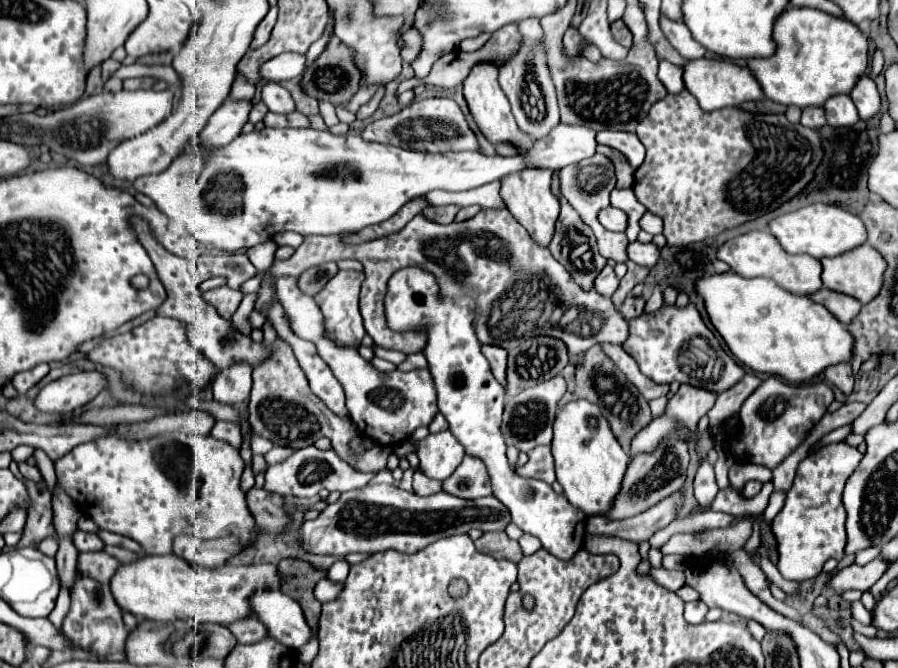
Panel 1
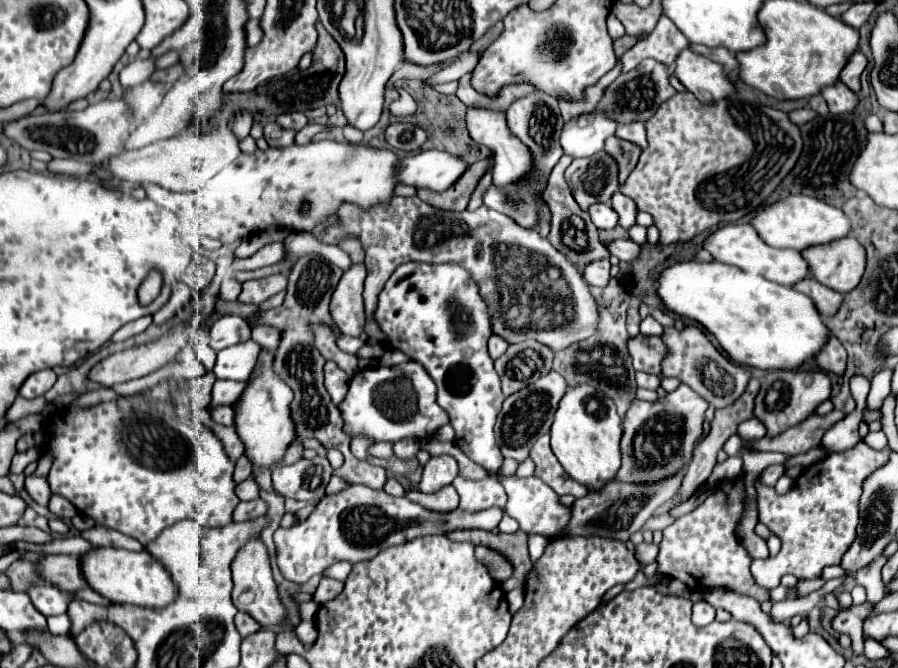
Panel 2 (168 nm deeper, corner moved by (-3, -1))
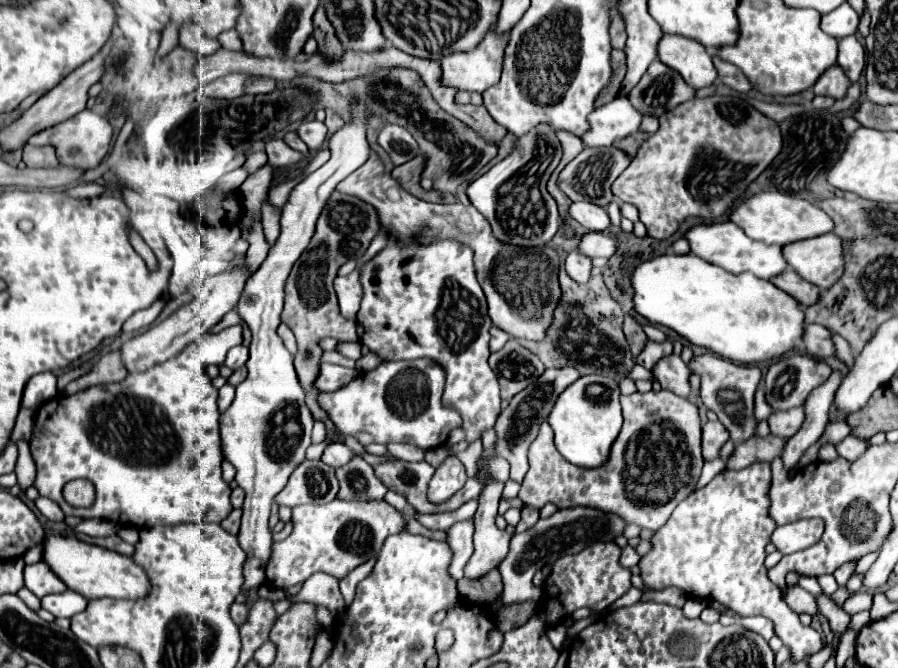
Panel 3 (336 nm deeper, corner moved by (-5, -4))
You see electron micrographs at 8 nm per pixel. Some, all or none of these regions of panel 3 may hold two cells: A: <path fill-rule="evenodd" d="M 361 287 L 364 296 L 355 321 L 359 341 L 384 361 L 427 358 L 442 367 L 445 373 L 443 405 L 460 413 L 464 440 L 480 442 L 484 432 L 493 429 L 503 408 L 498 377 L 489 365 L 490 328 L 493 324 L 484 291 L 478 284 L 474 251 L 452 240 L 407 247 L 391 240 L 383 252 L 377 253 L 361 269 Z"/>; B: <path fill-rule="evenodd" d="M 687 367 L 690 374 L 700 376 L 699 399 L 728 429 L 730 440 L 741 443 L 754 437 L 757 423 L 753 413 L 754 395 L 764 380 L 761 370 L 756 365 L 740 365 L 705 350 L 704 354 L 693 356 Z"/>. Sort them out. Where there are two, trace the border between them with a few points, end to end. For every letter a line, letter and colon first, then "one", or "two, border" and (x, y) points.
A: one
B: one

